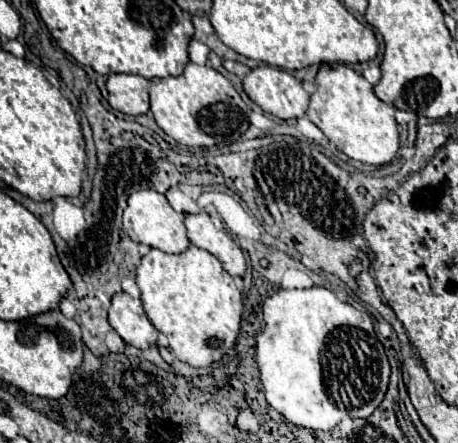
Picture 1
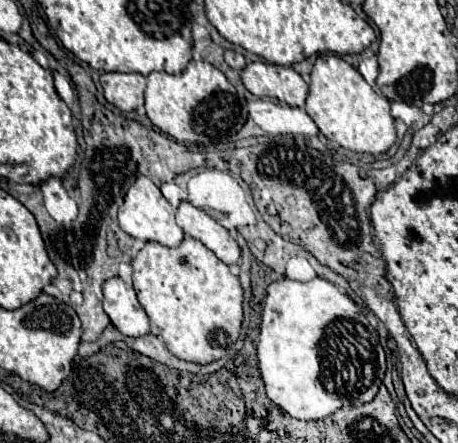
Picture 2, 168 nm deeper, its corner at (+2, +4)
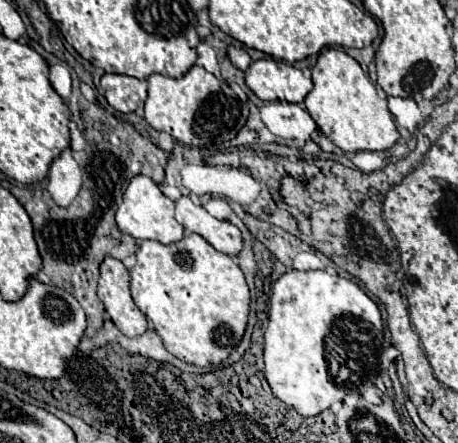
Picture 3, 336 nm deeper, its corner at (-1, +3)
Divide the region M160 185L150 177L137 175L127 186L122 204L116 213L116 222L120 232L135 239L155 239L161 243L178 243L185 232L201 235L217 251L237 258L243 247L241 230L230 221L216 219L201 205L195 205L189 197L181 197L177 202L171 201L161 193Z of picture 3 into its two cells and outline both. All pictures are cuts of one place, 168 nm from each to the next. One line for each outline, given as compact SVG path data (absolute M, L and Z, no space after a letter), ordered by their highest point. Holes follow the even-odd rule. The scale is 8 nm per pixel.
M137 175L127 186L122 204L116 213L120 232L135 239L155 239L161 243L178 243L185 234L184 227L175 219L175 202L161 193L160 185L150 177Z
M189 197L175 202L175 219L185 232L201 235L217 251L237 258L243 247L241 230L230 221L216 219L201 205L195 205Z

